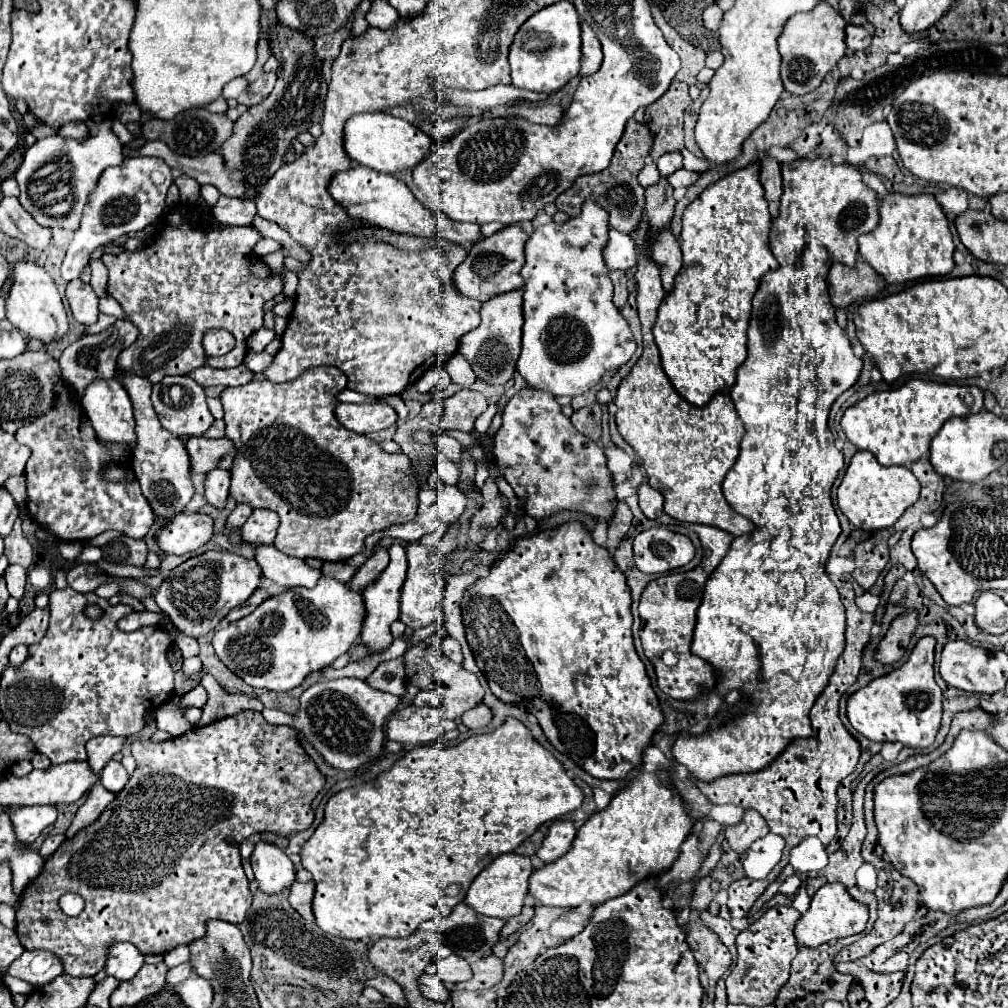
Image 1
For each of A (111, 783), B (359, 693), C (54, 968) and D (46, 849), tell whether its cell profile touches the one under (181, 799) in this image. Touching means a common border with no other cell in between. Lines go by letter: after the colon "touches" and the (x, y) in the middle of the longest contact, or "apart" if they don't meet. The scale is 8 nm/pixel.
A: touches (124, 785)
B: touches (278, 724)
C: touches (50, 952)
D: touches (56, 849)

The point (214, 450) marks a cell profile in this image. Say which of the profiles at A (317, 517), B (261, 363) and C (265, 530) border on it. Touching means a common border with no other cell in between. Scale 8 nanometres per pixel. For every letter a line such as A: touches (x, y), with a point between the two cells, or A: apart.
A: touches (234, 450)
B: apart
C: apart

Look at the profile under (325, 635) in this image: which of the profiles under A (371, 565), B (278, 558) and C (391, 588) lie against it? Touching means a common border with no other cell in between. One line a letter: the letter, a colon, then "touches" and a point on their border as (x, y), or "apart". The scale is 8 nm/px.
A: touches (355, 589)
B: touches (306, 586)
C: touches (364, 617)

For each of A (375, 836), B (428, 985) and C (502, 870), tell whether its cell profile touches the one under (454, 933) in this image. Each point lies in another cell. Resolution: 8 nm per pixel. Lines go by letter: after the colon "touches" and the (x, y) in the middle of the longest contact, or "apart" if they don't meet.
A: touches (452, 909)
B: apart
C: touches (482, 913)

